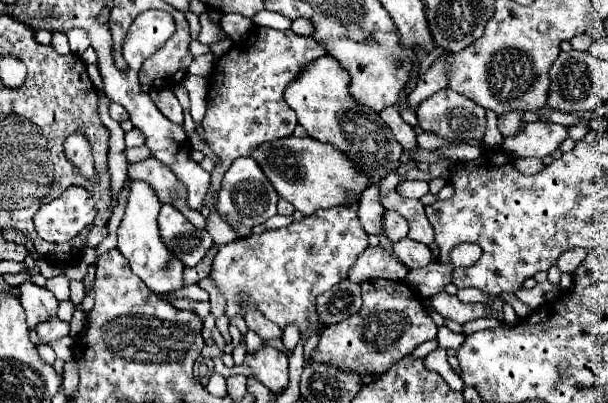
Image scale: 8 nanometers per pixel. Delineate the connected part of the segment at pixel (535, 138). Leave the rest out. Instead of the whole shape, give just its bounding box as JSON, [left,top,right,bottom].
[503,120,567,158]

